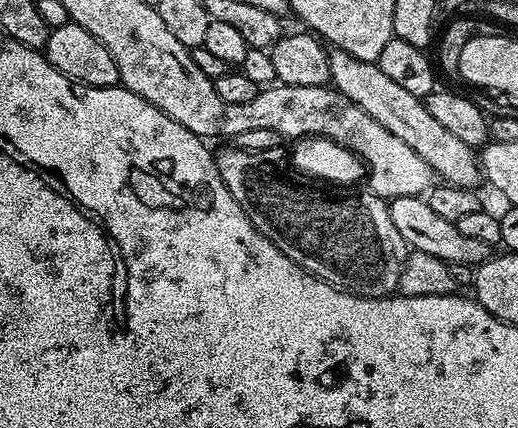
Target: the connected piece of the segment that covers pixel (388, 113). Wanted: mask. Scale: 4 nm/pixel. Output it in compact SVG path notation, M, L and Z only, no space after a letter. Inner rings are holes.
M335 48L328 50L328 59L330 82L334 89L342 92L346 100L354 100L354 104L358 104L366 116L374 116L374 120L378 120L386 132L394 132L398 140L403 140L413 152L418 152L418 156L430 164L433 175L441 183L469 188L481 185L482 171L477 151L458 140L449 129L442 128L427 111L425 99L414 96L414 92L406 92L406 88L390 80L390 76L386 76L386 72L382 72L375 62L358 60L358 56L350 56L350 52Z

